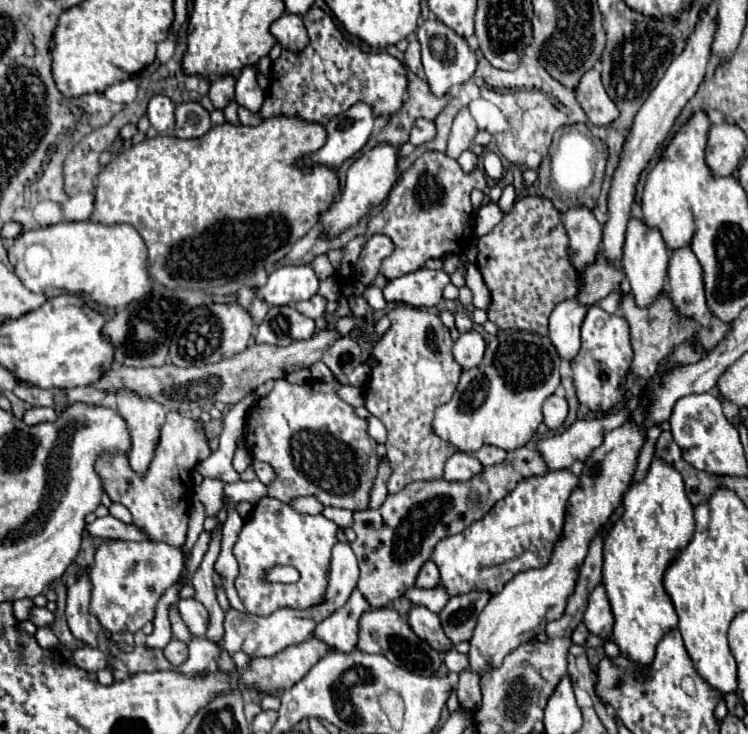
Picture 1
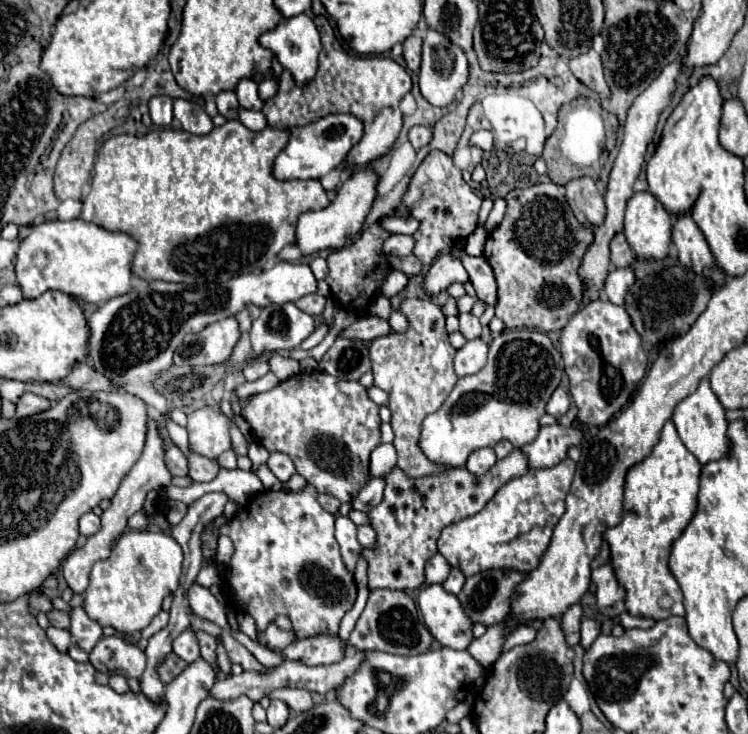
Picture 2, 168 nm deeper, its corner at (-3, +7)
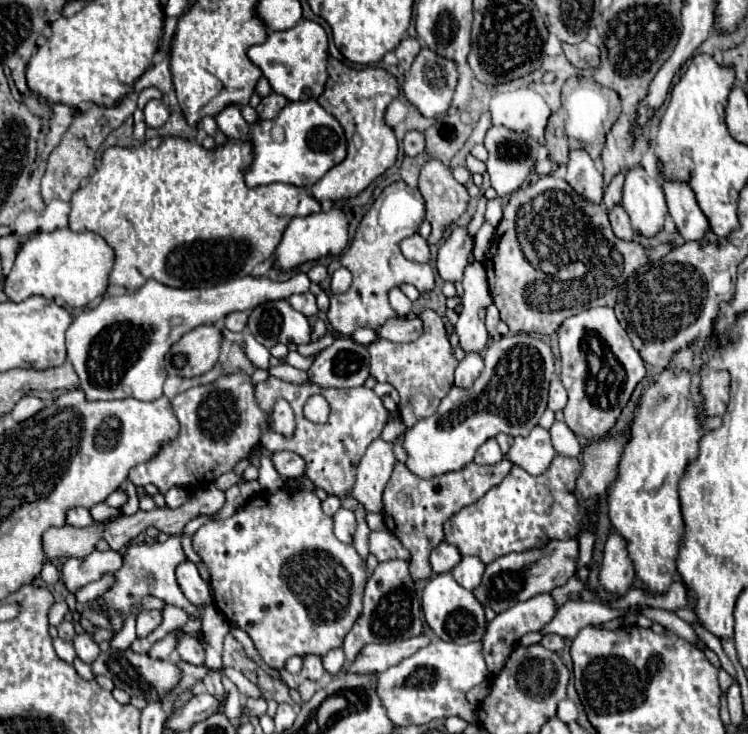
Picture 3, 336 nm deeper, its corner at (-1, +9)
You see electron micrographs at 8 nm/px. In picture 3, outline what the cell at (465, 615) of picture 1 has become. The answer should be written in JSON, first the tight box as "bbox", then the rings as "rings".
{"bbox":[474,540,578,614],"rings":[[[552,540],[548,546],[530,550],[530,552],[512,552],[494,562],[490,562],[482,574],[482,582],[474,588],[476,600],[484,608],[492,608],[496,614],[512,608],[518,602],[524,602],[542,592],[550,592],[556,586],[566,584],[574,574],[578,560],[578,540]]]}

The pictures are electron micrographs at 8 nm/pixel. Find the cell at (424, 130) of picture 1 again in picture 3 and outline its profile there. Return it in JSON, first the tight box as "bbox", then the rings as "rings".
{"bbox":[404,130,424,156],"rings":[[[410,130],[404,136],[404,152],[406,156],[418,156],[420,152],[424,152],[424,134],[418,130]]]}

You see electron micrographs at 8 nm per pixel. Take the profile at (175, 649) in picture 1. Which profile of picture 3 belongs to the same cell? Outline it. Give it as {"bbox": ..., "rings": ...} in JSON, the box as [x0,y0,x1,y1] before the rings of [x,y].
{"bbox":[176,634,204,664],"rings":[[[184,634],[180,640],[178,640],[178,646],[176,646],[176,652],[178,656],[188,662],[188,664],[204,664],[204,646],[200,642],[198,636],[192,636],[192,634]]]}

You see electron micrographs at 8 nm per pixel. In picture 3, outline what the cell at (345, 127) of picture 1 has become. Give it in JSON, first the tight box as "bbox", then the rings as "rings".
{"bbox":[246,100,346,188],"rings":[[[316,100],[290,102],[278,118],[258,120],[254,124],[250,140],[254,146],[254,162],[246,172],[248,186],[284,182],[310,188],[334,164],[346,158],[346,136],[340,122],[332,114],[328,114]]]}

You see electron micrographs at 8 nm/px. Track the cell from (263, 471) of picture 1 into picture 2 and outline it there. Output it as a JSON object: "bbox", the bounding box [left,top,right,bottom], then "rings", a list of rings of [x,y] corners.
{"bbox":[268,452,296,482],"rings":[[[282,452],[270,454],[268,466],[270,466],[270,470],[274,472],[274,476],[276,476],[280,482],[286,482],[286,480],[290,480],[292,474],[296,474],[296,468],[294,468],[292,458],[288,458],[288,456],[282,454]]]}

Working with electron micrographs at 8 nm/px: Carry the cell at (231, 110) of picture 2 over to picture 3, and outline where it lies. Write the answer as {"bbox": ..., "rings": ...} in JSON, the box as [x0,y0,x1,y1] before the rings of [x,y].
{"bbox":[216,104,250,140],"rings":[[[230,104],[224,110],[220,110],[216,114],[216,124],[228,138],[234,138],[234,140],[244,140],[250,132],[250,126],[240,114],[240,108],[236,104]]]}

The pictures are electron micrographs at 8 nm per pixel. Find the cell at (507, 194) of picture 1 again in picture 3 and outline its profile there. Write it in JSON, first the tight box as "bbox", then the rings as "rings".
{"bbox":[474,222,496,260],"rings":[[[484,222],[482,228],[478,230],[478,234],[476,234],[476,248],[474,248],[474,258],[476,258],[476,260],[484,260],[484,254],[486,254],[488,248],[490,248],[494,230],[496,230],[496,228],[494,228],[492,224],[488,224],[488,222]]]}

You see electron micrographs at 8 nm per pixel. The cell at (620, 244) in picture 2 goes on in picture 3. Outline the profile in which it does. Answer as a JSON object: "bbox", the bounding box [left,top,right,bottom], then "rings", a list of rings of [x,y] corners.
{"bbox":[610,206,634,242],"rings":[[[618,206],[614,210],[610,210],[610,224],[612,224],[612,232],[624,240],[624,242],[632,242],[632,236],[634,236],[634,230],[630,226],[630,218],[626,216],[624,208]]]}

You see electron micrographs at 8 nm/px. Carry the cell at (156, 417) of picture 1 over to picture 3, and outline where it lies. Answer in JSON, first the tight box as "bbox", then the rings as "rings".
{"bbox":[62,550,122,592],"rings":[[[92,550],[86,558],[66,558],[62,566],[62,580],[70,592],[76,592],[88,582],[100,580],[106,572],[122,566],[122,556],[114,550]]]}

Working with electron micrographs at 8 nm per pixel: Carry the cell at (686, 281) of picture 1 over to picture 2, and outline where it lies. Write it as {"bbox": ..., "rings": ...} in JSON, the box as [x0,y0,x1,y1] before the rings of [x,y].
{"bbox":[672,212,714,274],"rings":[[[690,212],[676,216],[672,226],[672,240],[678,248],[680,264],[692,268],[696,274],[700,274],[704,268],[710,268],[714,264],[710,246]]]}

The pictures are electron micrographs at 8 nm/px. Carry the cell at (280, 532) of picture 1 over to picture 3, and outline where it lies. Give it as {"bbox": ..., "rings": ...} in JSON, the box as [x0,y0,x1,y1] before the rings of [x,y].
{"bbox":[192,490,366,670],"rings":[[[308,490],[262,492],[250,498],[240,510],[226,520],[204,524],[194,536],[192,546],[208,566],[214,590],[214,606],[230,624],[246,630],[268,666],[278,670],[290,656],[310,652],[324,656],[328,650],[342,646],[346,632],[362,612],[362,594],[366,586],[366,562],[354,546],[342,544],[332,532],[332,518],[320,508],[320,500]]]}

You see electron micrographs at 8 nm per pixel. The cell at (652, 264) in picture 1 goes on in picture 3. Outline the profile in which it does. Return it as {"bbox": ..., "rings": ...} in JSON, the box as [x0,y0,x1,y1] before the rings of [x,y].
{"bbox":[622,166,668,238],"rings":[[[642,166],[632,168],[626,174],[622,208],[630,216],[632,228],[640,236],[652,238],[664,228],[668,210],[662,186],[658,180],[650,178]]]}

